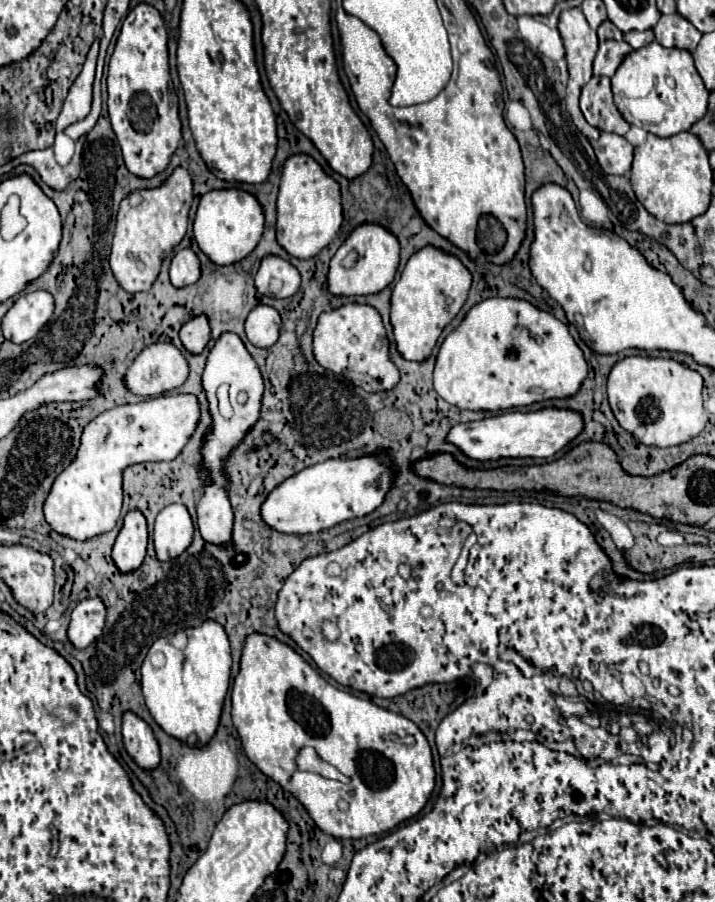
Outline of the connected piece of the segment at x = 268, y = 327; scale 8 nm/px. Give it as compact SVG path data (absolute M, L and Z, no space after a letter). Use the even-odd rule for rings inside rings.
M258 304L246 318L246 336L258 348L270 348L280 334L280 314L268 304Z

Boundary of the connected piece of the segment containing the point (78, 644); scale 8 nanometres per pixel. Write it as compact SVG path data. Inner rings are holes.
M86 598L78 602L78 606L72 610L70 626L68 626L68 638L74 648L82 650L90 646L104 628L106 620L106 606L100 598Z

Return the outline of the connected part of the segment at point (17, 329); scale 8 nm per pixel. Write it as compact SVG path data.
M46 290L22 294L2 318L4 338L22 344L34 338L54 312L54 298Z

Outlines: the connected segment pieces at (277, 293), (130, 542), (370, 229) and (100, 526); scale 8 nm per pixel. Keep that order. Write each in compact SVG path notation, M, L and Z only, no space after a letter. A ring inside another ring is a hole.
M264 256L256 274L256 288L274 298L288 298L300 286L300 272L280 256Z
M130 510L112 548L112 560L116 568L120 572L136 570L146 556L146 544L148 544L146 518L138 510Z
M360 224L350 232L350 236L344 240L344 244L338 248L334 258L330 260L330 272L328 272L328 288L336 296L364 296L364 294L376 294L384 290L396 274L400 260L400 244L396 236L386 230L382 224ZM350 250L356 250L360 254L360 260L354 268L342 268L342 260Z
M164 394L138 404L124 404L110 408L98 418L94 418L84 428L76 460L54 480L54 486L44 502L44 518L48 526L54 532L68 536L72 540L88 540L104 532L110 532L120 518L122 508L122 470L138 462L174 460L194 434L198 422L200 422L200 402L194 394L172 394L172 396Z

